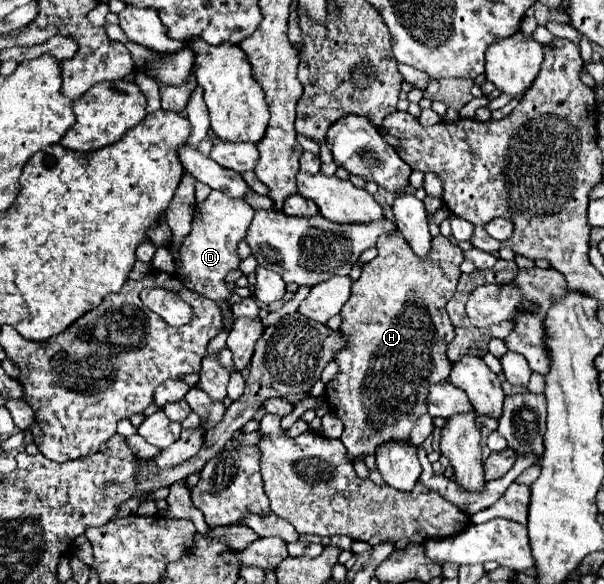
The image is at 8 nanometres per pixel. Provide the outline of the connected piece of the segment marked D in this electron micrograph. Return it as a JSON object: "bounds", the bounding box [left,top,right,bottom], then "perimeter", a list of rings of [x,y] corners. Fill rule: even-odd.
{"bounds":[175,192,253,330],"perimeter":[[[211,192],[201,204],[195,204],[193,220],[191,220],[191,232],[185,236],[181,242],[175,262],[175,274],[181,280],[187,290],[197,292],[209,300],[213,300],[221,308],[223,316],[223,328],[231,330],[231,292],[225,284],[225,276],[229,270],[239,268],[239,254],[237,254],[237,244],[245,238],[247,228],[253,220],[253,208],[245,200],[231,200],[223,192]]]}

